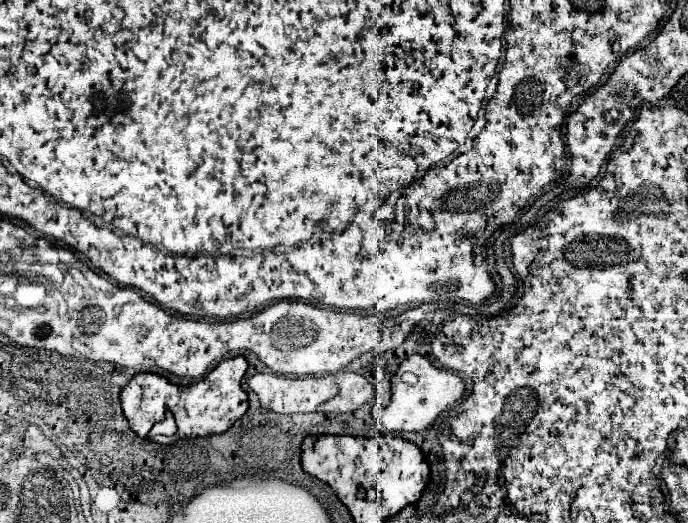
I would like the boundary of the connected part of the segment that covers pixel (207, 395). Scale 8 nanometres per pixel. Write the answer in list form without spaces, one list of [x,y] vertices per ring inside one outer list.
[[[244,356],[222,360],[212,372],[208,372],[206,378],[200,378],[194,384],[178,386],[166,380],[160,374],[142,372],[136,374],[128,386],[120,392],[120,402],[124,416],[130,422],[130,428],[146,438],[156,422],[162,422],[166,418],[166,412],[170,410],[174,414],[178,432],[168,438],[168,444],[176,442],[178,438],[196,438],[196,436],[208,436],[208,434],[222,434],[226,432],[246,410],[248,410],[248,394],[242,390],[242,376],[248,370],[248,360]]]

